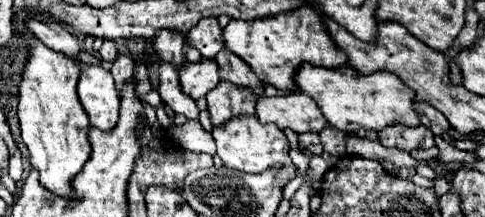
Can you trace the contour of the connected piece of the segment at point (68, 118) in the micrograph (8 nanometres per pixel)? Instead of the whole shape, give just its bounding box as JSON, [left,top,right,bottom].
[19,39,89,197]

